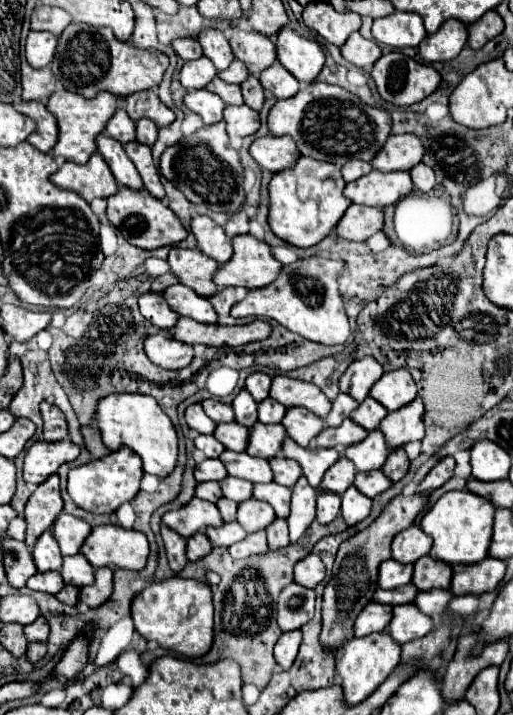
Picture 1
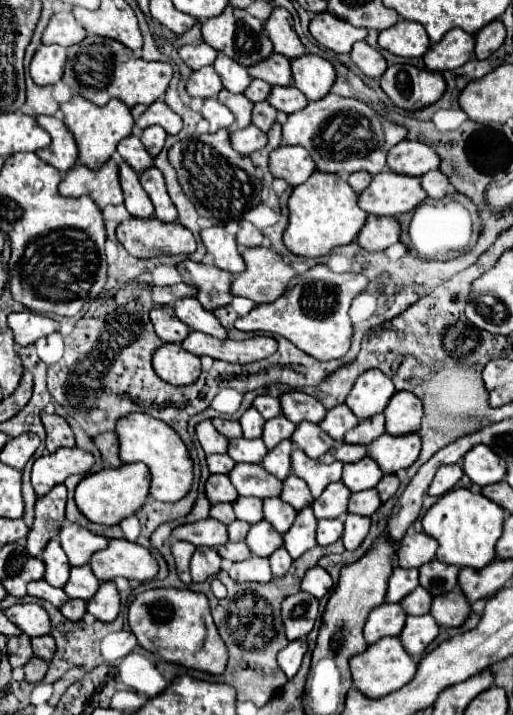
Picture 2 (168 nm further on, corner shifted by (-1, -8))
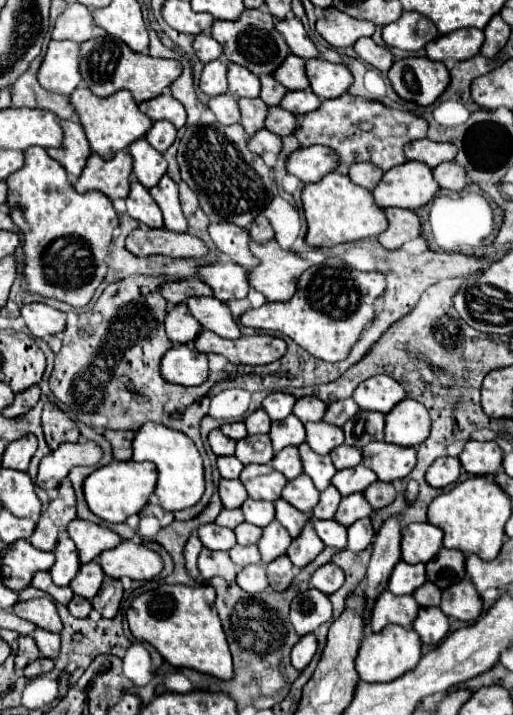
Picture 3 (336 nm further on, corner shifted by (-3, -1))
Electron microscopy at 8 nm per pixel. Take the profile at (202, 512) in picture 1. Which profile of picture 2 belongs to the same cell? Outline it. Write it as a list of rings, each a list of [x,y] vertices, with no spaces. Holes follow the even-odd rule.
[[[209,517],[209,519],[197,521],[197,523],[177,527],[173,531],[173,537],[181,539],[181,541],[189,541],[189,543],[193,543],[197,547],[203,545],[203,547],[217,549],[219,545],[227,543],[227,527],[223,527],[219,521],[213,521]]]

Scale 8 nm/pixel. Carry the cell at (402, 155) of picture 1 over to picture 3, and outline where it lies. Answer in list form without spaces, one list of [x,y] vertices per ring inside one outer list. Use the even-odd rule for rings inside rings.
[[[423,138],[423,140],[413,140],[413,142],[405,144],[403,152],[405,152],[407,160],[419,160],[433,168],[441,162],[453,160],[457,154],[457,148],[453,144],[441,144],[441,142],[431,142],[431,140]]]

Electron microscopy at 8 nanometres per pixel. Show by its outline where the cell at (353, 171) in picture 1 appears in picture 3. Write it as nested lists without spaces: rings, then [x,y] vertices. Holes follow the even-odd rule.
[[[361,162],[361,164],[353,164],[349,168],[349,178],[357,186],[373,190],[377,186],[377,182],[383,178],[383,170],[377,168],[375,164],[371,164],[371,162]]]

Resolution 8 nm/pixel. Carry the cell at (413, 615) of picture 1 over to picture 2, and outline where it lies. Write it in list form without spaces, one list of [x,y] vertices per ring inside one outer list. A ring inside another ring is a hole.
[[[407,615],[405,627],[399,635],[411,655],[423,655],[427,645],[439,635],[439,625],[431,615]]]

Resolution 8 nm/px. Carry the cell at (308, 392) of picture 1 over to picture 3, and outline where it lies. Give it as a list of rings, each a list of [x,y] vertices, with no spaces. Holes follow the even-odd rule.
[[[317,396],[297,398],[297,402],[293,406],[293,414],[301,422],[319,422],[323,418],[325,410],[327,410],[327,404],[321,402],[321,398],[317,398]]]

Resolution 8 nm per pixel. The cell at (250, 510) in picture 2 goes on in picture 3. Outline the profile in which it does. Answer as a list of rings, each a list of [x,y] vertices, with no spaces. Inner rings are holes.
[[[247,498],[241,506],[243,510],[243,516],[249,524],[255,524],[259,528],[267,526],[269,522],[275,520],[275,506],[273,502],[265,502],[265,500],[253,500],[253,498]]]

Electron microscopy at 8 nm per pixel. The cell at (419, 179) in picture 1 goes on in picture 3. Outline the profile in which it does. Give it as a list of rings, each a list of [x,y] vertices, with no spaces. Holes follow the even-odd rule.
[[[443,162],[433,168],[433,178],[437,180],[439,188],[459,192],[465,188],[465,168],[457,166],[455,162]]]

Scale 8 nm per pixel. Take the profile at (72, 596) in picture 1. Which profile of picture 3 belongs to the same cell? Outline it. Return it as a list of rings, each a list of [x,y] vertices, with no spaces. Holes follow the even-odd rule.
[[[73,596],[73,600],[67,604],[69,612],[75,616],[75,618],[85,618],[89,616],[91,612],[91,602],[87,598],[79,598],[79,596]]]

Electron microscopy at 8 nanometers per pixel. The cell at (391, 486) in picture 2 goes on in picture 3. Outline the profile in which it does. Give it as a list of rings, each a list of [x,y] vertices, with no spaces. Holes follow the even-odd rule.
[[[375,480],[363,494],[369,500],[369,504],[373,506],[373,510],[379,510],[379,508],[383,508],[395,500],[393,484],[381,482],[381,480]]]

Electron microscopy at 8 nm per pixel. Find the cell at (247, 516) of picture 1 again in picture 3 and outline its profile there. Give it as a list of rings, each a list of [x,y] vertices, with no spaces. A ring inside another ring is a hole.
[[[273,520],[269,526],[263,528],[261,540],[257,542],[261,552],[261,562],[269,564],[273,558],[285,554],[289,548],[289,542],[291,542],[289,532],[277,520]]]

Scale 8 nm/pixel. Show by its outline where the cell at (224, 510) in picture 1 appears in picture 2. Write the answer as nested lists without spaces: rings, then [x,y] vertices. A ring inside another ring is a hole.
[[[233,521],[227,529],[229,529],[229,541],[245,541],[245,535],[247,535],[247,529],[251,525],[247,525],[245,521]]]

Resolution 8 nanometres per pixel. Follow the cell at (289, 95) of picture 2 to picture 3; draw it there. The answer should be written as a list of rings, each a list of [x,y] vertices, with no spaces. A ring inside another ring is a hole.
[[[289,90],[283,96],[279,106],[293,112],[293,114],[307,114],[313,108],[317,108],[319,104],[321,104],[321,100],[311,90]]]

